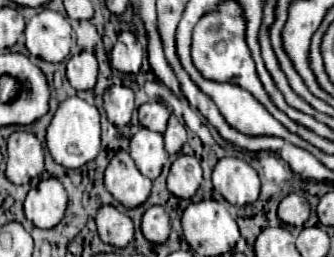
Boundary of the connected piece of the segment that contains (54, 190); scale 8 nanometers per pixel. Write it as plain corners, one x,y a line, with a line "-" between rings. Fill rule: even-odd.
54,177
38,183
36,189
30,189
24,199
24,215
38,229
56,227
66,211
66,189

